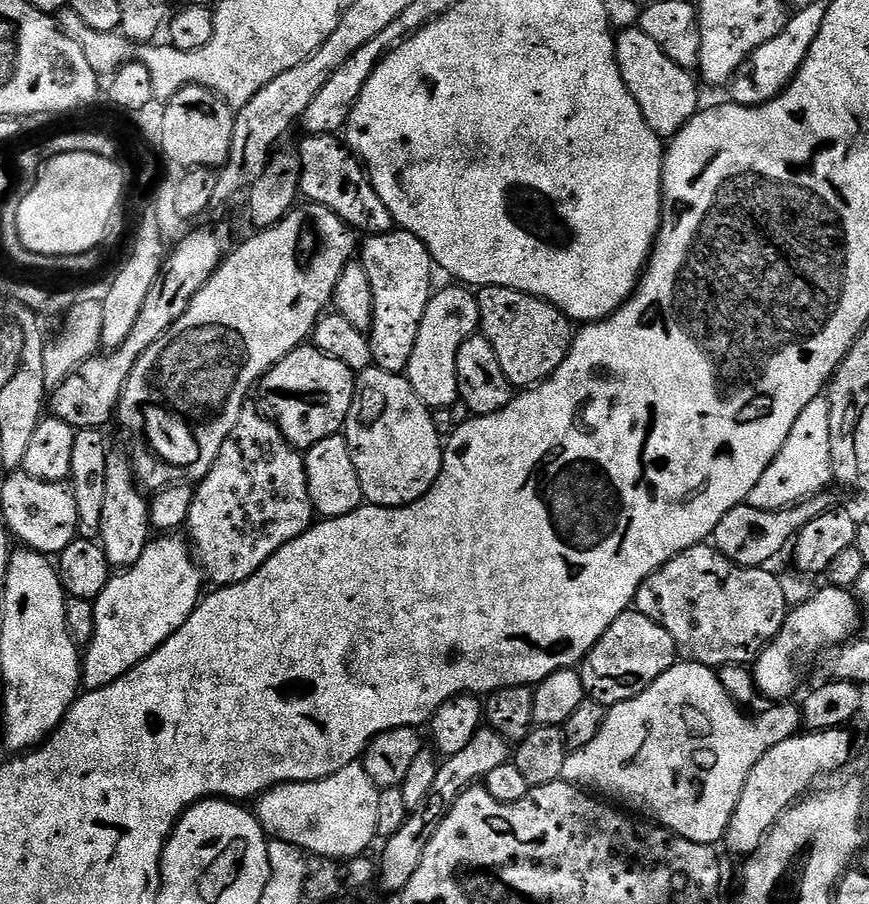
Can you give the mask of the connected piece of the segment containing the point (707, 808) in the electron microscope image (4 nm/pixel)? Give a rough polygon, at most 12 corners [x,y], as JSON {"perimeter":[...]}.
{"perimeter":[[677,662],[562,777],[719,845],[758,758],[801,731]]}

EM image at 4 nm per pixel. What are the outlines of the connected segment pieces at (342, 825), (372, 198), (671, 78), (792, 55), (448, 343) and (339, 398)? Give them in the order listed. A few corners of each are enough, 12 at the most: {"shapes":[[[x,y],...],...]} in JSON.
{"shapes":[[[357,762],[261,792],[269,833],[344,862],[377,839]],[[339,135],[303,138],[300,190],[372,234],[397,227]],[[639,26],[616,60],[656,135],[701,111],[697,77]],[[814,2],[758,48],[731,99],[765,104],[806,62],[828,4]],[[471,287],[426,306],[406,375],[425,404],[462,396],[458,354],[482,324]],[[315,346],[286,354],[262,388],[304,450],[337,435],[358,400],[354,369]]]}

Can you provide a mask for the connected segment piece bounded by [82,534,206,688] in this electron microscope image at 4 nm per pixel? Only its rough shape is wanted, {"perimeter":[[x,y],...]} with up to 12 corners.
{"perimeter":[[149,539],[95,597],[83,673],[125,676],[194,614],[206,576]]}

